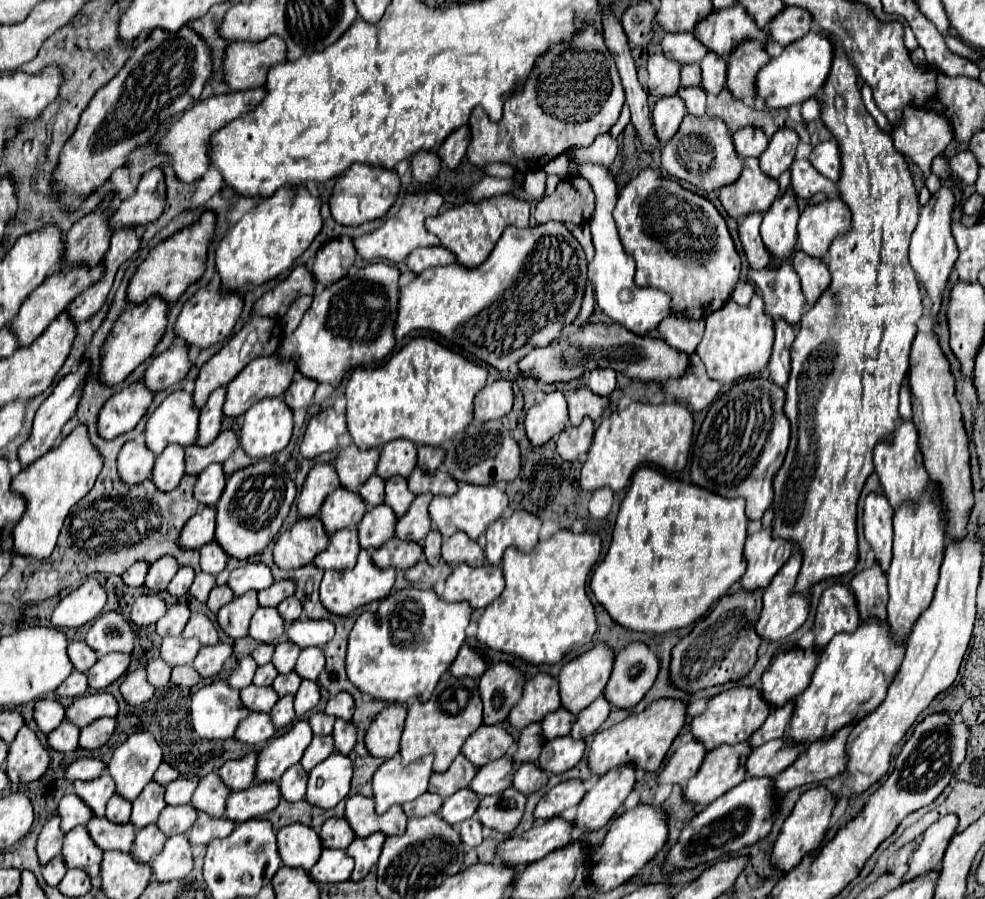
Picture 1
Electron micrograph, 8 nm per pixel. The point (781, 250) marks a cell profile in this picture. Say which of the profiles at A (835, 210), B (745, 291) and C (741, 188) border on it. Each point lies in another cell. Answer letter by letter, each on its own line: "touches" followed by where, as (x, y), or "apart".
A: touches (797, 230)
B: apart
C: touches (770, 205)

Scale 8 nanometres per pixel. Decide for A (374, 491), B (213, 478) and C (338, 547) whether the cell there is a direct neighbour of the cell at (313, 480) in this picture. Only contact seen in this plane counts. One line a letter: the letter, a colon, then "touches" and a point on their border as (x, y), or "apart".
A: apart
B: apart
C: apart

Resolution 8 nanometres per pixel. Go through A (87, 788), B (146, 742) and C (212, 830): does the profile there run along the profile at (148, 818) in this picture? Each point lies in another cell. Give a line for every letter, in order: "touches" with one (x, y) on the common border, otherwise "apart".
A: apart
B: touches (142, 790)
C: apart

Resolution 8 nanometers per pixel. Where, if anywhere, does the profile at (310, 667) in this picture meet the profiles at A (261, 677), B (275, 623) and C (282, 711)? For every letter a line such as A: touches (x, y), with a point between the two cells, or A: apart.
A: apart
B: apart
C: apart

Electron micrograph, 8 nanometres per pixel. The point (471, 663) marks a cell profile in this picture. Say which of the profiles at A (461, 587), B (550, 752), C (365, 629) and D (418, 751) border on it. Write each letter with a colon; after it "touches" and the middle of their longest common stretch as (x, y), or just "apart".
A: apart
B: apart
C: touches (455, 658)
D: touches (461, 676)

